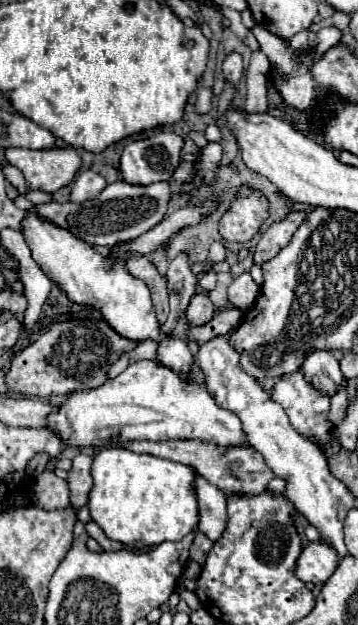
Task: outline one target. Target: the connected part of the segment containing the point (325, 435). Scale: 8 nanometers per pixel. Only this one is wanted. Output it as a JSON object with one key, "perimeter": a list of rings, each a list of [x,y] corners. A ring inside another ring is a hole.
{"perimeter":[[[298,368],[292,374],[282,376],[276,386],[272,388],[272,396],[274,402],[278,402],[284,410],[286,416],[290,418],[290,424],[296,432],[300,432],[304,438],[308,438],[310,442],[314,442],[316,446],[328,446],[332,440],[332,428],[334,424],[328,420],[328,412],[330,412],[330,396],[322,390],[316,390],[306,378],[302,368]]]}

